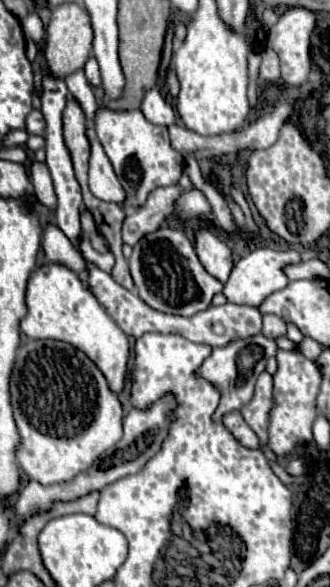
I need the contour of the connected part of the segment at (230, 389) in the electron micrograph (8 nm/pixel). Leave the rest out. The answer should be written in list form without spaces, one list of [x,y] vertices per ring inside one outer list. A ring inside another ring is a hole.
[[[256,334],[252,338],[236,338],[228,346],[214,348],[212,356],[200,368],[200,376],[206,378],[208,382],[216,384],[222,394],[220,406],[214,414],[214,420],[220,420],[226,412],[240,410],[240,406],[252,398],[256,378],[260,372],[264,372],[268,358],[272,358],[276,354],[276,350],[278,350],[276,342],[272,338],[266,338],[264,334]]]

